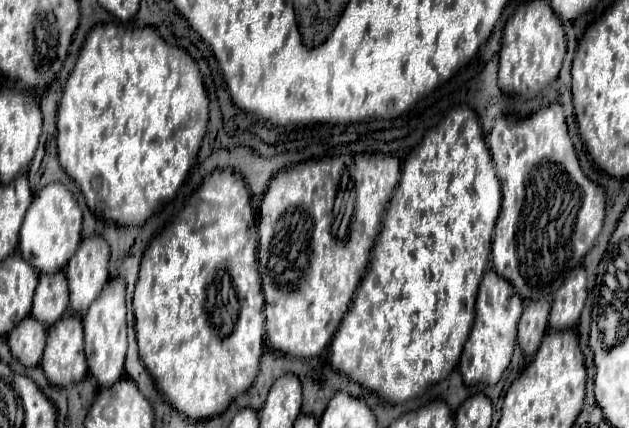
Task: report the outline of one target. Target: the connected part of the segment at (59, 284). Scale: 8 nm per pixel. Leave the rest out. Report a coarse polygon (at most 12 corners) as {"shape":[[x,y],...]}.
{"shape":[[40,274],[32,316],[52,326],[64,310],[66,274]]}

